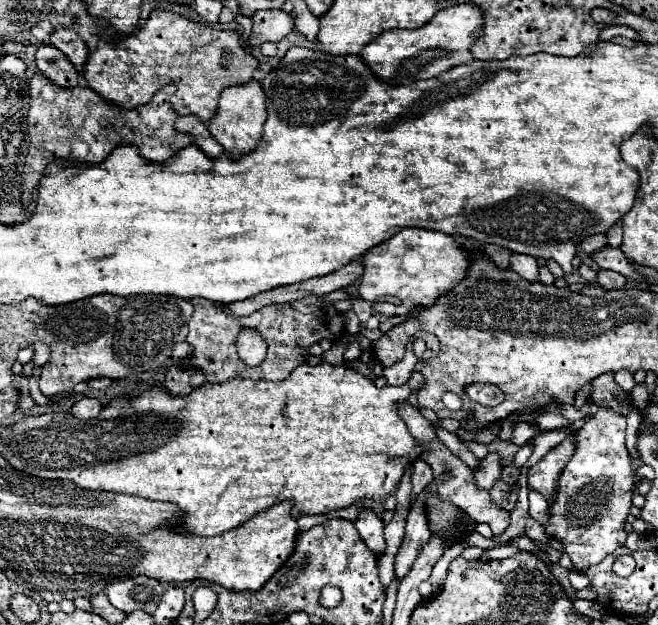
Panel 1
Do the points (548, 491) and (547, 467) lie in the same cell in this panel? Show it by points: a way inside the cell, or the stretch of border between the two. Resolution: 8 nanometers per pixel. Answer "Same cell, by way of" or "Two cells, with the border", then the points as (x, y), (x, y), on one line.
Same cell, by way of (548, 479)

